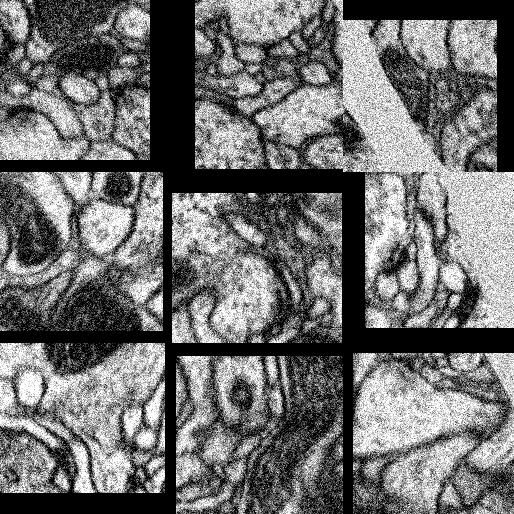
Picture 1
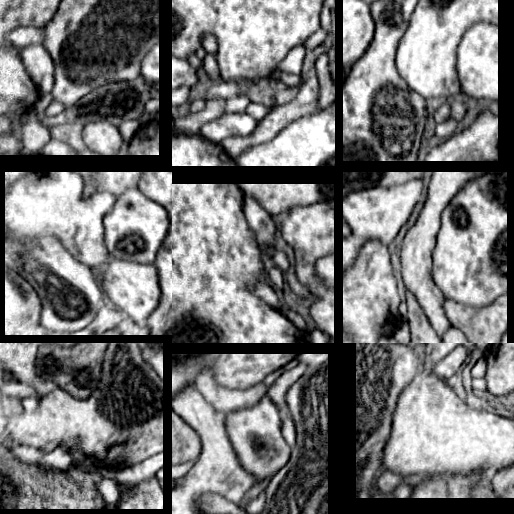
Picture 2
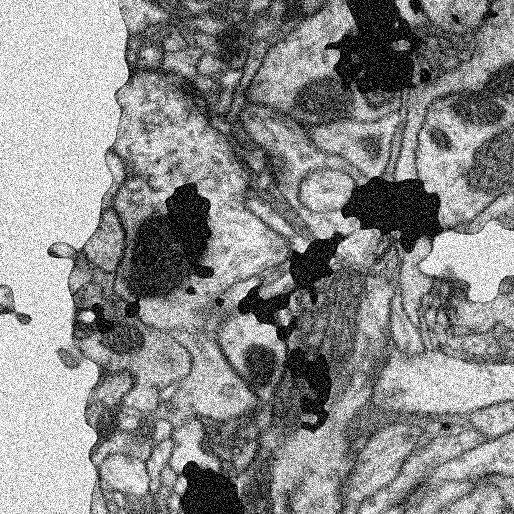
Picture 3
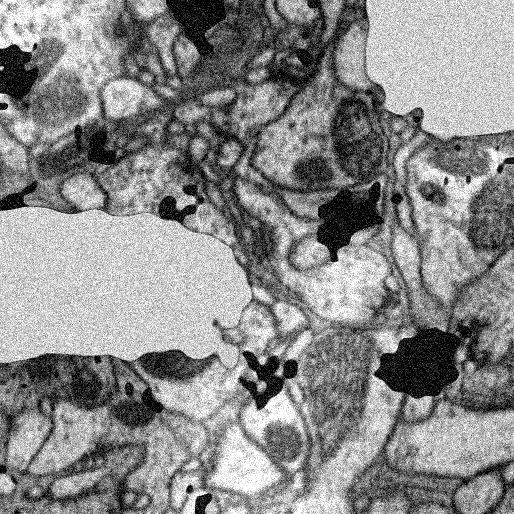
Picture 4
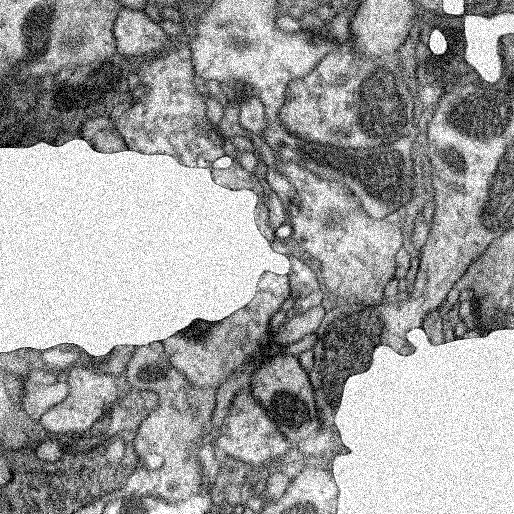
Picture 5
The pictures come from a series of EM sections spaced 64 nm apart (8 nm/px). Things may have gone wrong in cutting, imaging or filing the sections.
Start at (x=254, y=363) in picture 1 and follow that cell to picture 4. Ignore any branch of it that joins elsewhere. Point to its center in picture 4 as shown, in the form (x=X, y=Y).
(x=273, y=421)

